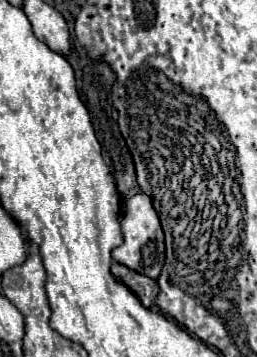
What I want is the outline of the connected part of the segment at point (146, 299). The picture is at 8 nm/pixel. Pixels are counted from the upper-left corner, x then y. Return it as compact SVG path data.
M113 262L113 264L111 264L111 274L113 274L119 282L123 282L123 284L139 298L139 302L141 302L145 308L149 308L149 306L153 304L155 296L159 294L159 286L157 286L155 280L151 280L151 278L147 278L147 276L141 276L141 274L129 270L129 268L123 266L123 264Z

